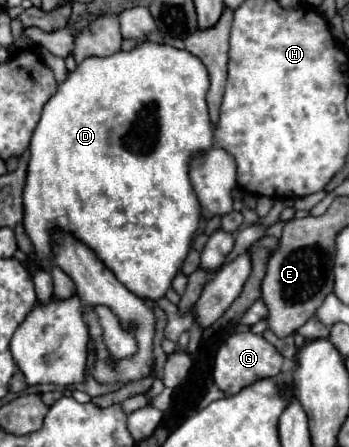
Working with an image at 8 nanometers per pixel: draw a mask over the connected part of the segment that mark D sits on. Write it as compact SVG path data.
M144 41L144 43L136 45L132 51L118 51L116 55L108 55L108 57L88 57L82 63L78 63L78 67L74 71L68 71L66 81L56 87L56 93L44 105L40 121L38 121L38 125L32 133L32 141L30 141L28 179L24 185L24 229L34 243L34 249L38 255L38 259L36 259L38 267L44 267L50 261L50 255L52 255L50 231L52 231L52 227L60 227L64 231L70 231L76 239L80 239L88 247L94 247L96 255L102 261L106 261L106 265L112 269L112 273L132 293L136 293L138 297L154 299L154 301L164 297L164 293L172 285L174 275L178 273L178 269L182 267L182 263L190 251L192 237L194 237L194 233L198 229L198 221L200 221L200 203L190 185L188 169L190 169L192 155L212 147L212 139L214 139L212 123L210 123L208 107L206 107L206 91L208 91L208 71L204 67L204 63L200 63L200 59L196 59L196 55L192 55L184 49L166 45L166 43L162 45L162 43Z

